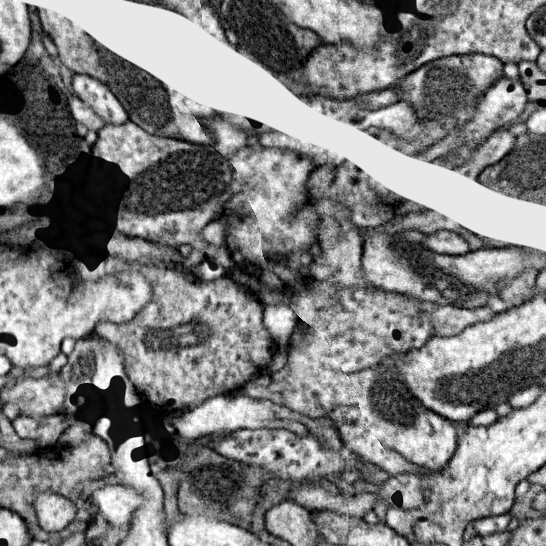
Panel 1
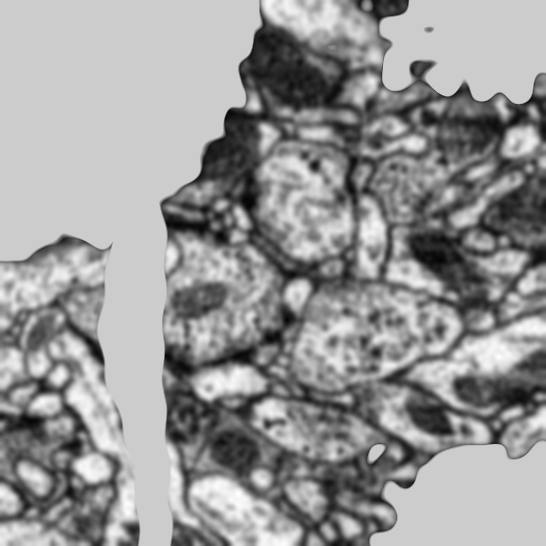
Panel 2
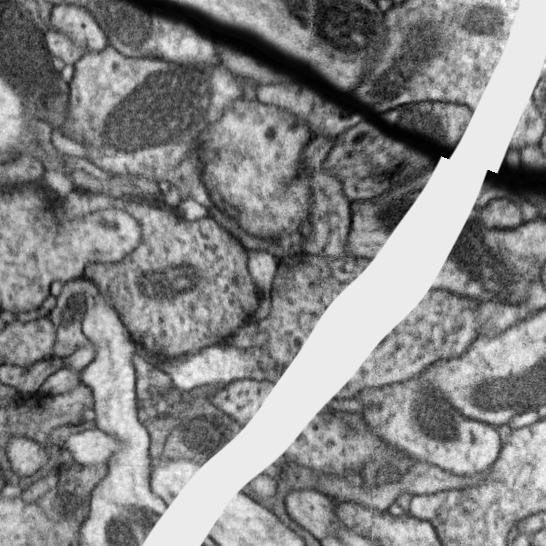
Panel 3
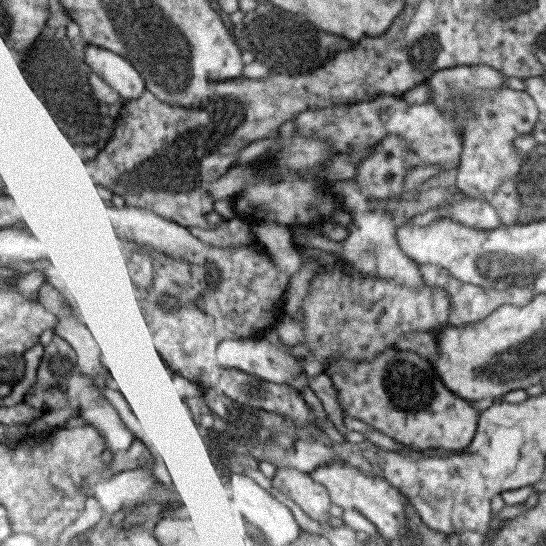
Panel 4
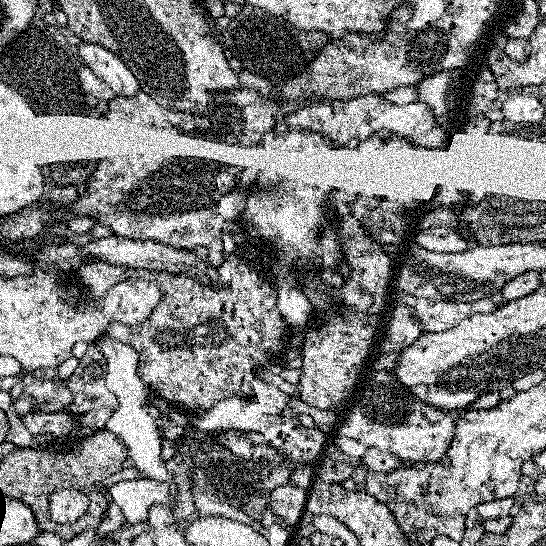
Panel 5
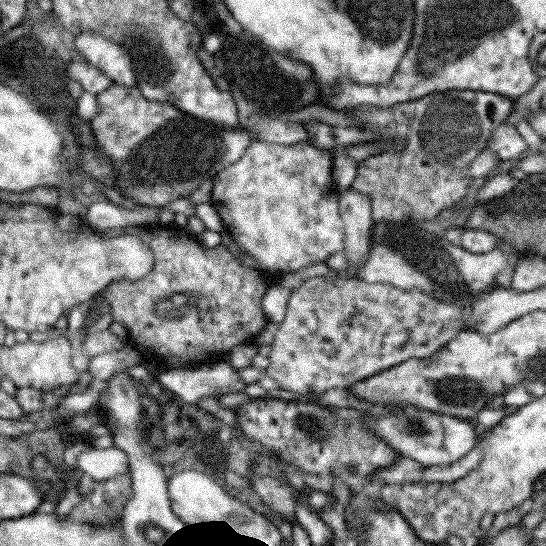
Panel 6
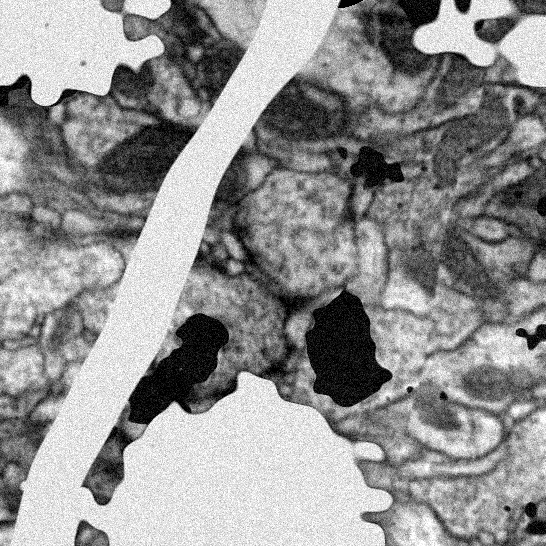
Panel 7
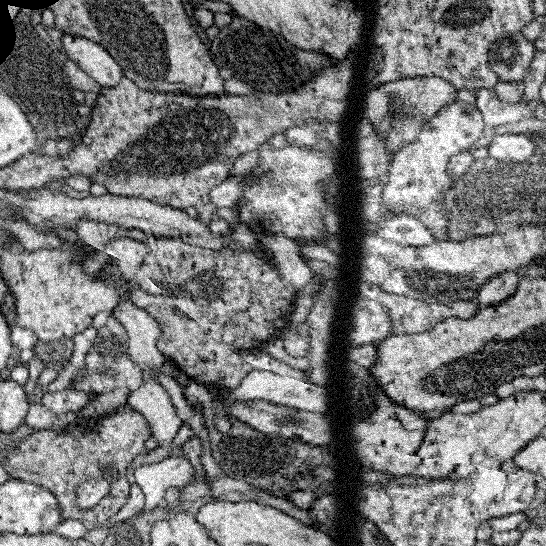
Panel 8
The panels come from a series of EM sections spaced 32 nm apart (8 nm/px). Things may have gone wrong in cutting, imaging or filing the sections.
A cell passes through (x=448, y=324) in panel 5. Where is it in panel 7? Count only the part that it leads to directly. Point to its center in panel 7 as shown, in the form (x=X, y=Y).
(x=493, y=310)

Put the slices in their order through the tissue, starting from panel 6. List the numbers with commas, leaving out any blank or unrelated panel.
6, 7, 2, 3, 1, 5, 8, 4

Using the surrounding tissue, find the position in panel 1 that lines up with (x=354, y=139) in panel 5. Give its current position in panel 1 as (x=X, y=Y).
(x=331, y=163)

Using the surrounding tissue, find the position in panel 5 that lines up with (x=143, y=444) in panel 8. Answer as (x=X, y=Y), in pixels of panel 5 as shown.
(x=124, y=463)

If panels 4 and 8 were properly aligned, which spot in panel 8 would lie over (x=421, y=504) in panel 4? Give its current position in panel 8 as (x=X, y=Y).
(x=393, y=531)

